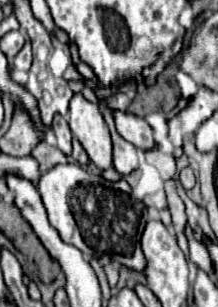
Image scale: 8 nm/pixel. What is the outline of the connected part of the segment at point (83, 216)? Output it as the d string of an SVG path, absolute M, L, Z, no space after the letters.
M68 163L56 165L50 171L46 171L40 177L38 191L42 195L52 227L60 233L60 237L66 243L78 247L90 259L100 259L102 255L108 255L114 267L124 265L132 271L144 273L146 259L140 249L140 237L146 225L146 209L140 201L132 197L132 187L124 179L106 181L102 175L94 175L82 169L80 165Z

